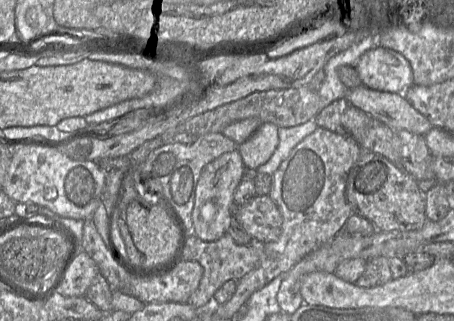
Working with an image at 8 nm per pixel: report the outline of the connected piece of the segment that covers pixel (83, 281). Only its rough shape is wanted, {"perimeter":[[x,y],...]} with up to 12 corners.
{"perimeter":[[80,250],[57,292],[83,297],[98,274],[96,263]]}

